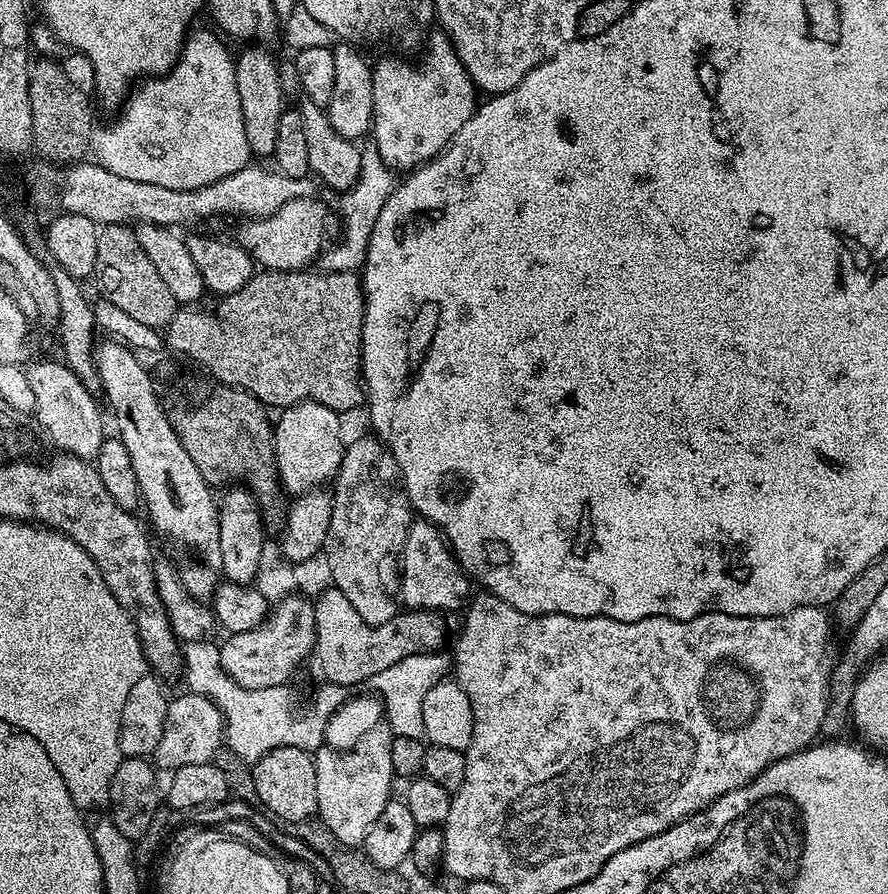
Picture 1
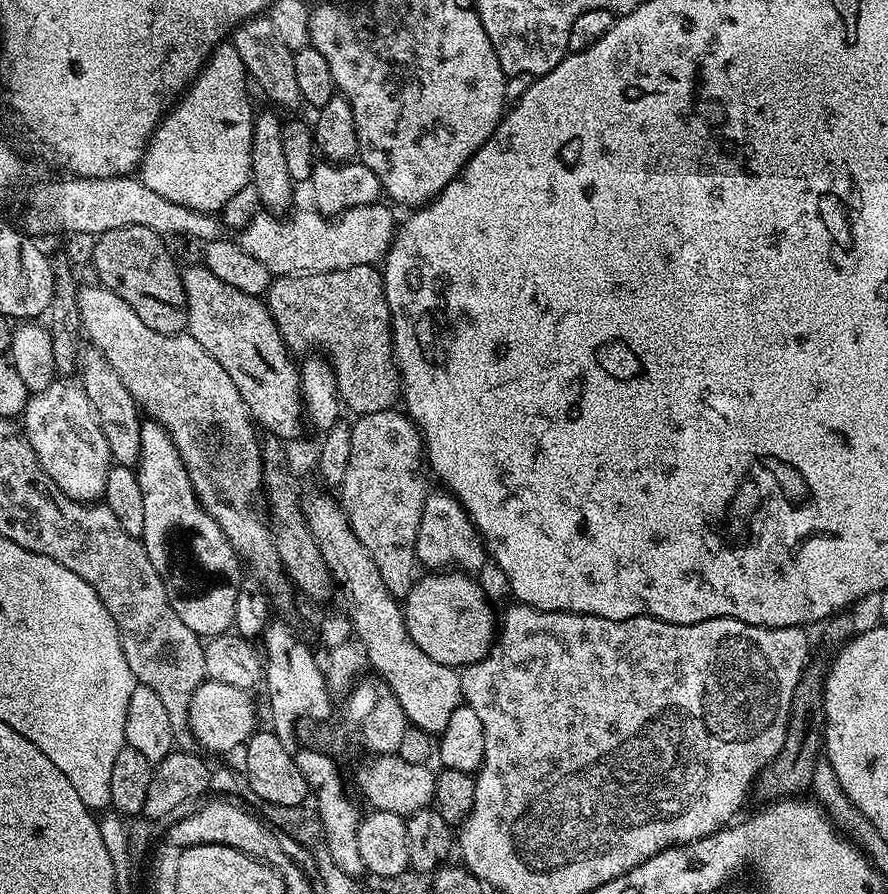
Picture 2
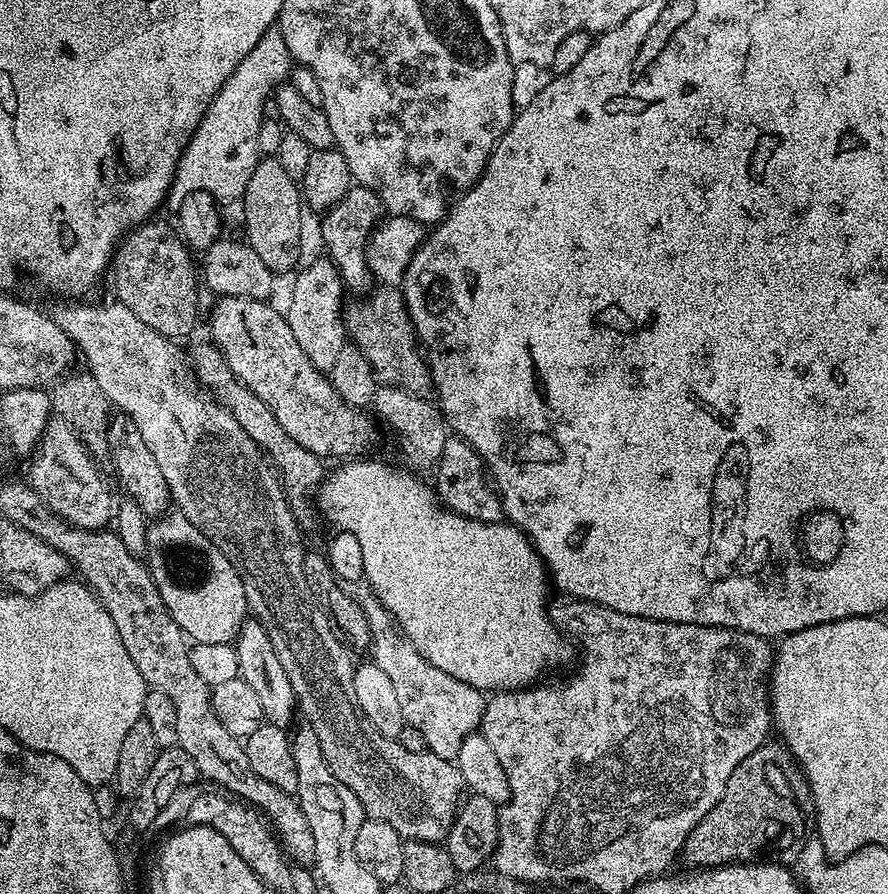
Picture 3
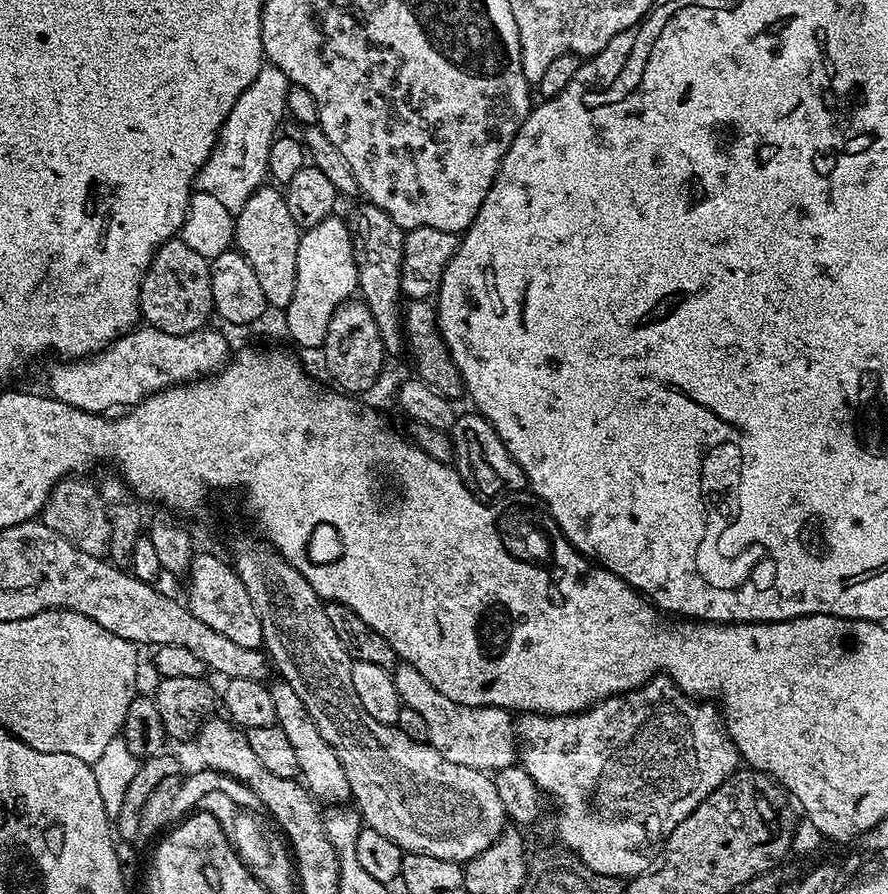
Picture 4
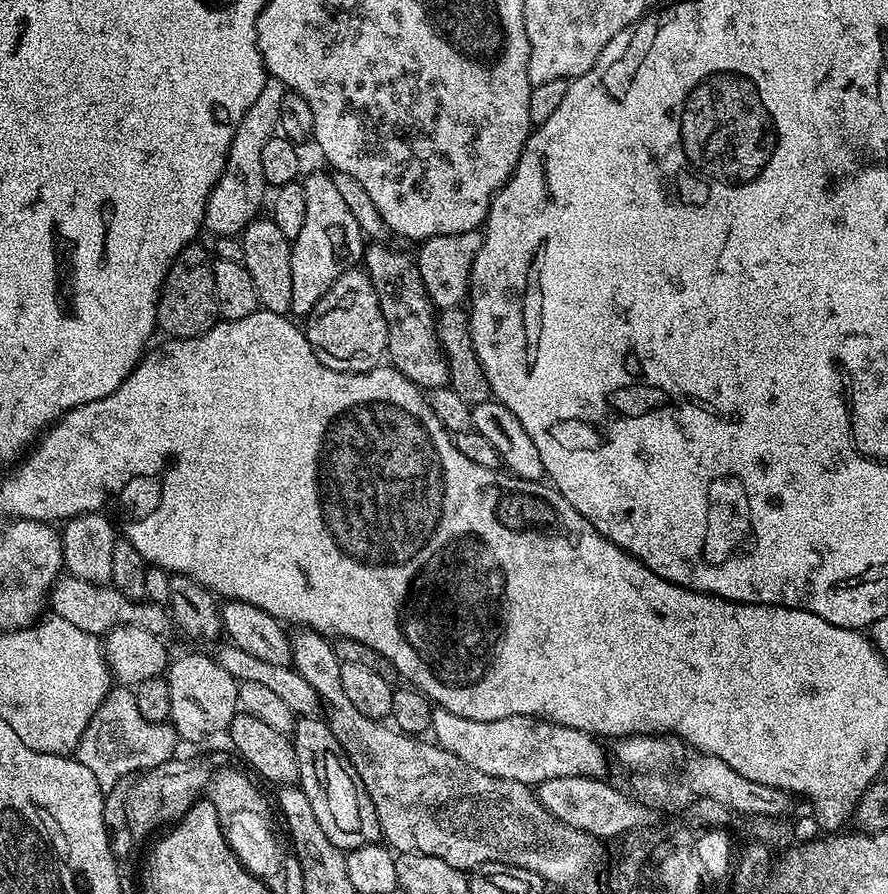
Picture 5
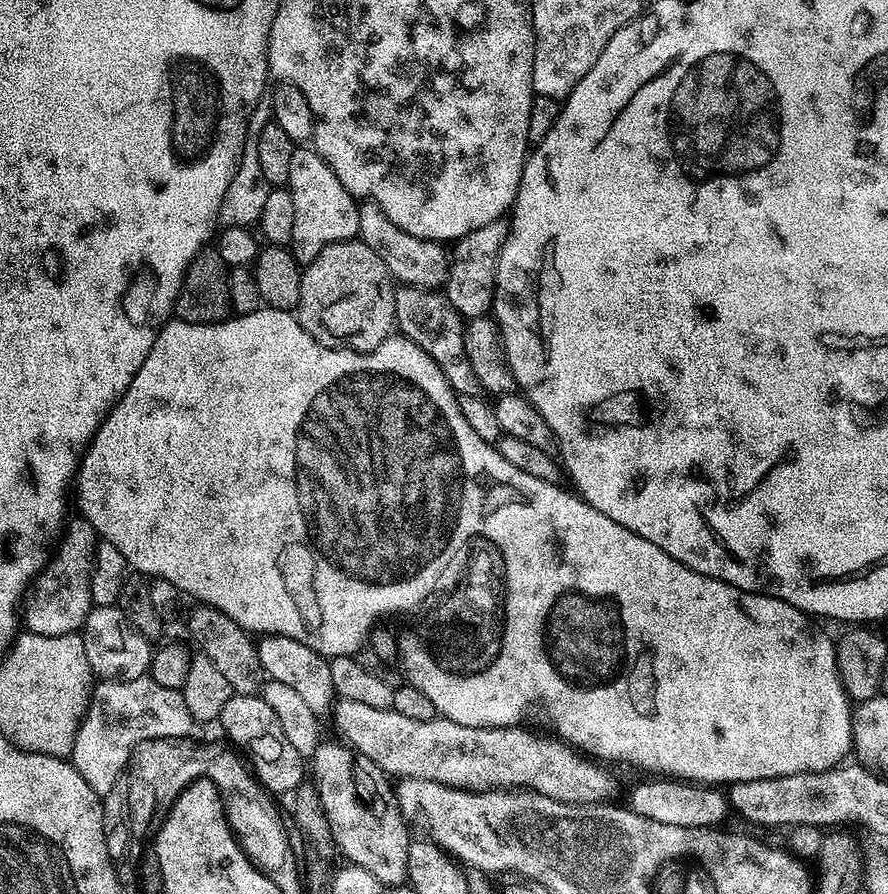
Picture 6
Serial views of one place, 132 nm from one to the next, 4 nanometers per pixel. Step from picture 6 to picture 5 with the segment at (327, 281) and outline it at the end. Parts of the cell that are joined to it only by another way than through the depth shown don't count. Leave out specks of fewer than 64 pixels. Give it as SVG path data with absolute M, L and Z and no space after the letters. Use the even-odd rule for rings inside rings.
M359 267L350 268L318 298L318 302L312 308L307 317L306 335L318 362L330 366L330 370L339 372L369 372L372 368L381 367L388 350L388 331L386 330L386 318L382 314L382 306L378 302L378 294L374 290L374 282L368 273Z

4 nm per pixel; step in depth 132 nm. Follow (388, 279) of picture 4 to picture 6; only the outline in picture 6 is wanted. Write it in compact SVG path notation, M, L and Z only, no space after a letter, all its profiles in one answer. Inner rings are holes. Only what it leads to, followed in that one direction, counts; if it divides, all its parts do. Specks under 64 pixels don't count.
M415 284L397 287L394 314L399 335L405 336L407 340L413 340L434 360L453 392L460 396L481 395L480 383L478 378L474 378L474 372L470 370L464 350L465 321L460 313L449 304L443 291L417 288Z

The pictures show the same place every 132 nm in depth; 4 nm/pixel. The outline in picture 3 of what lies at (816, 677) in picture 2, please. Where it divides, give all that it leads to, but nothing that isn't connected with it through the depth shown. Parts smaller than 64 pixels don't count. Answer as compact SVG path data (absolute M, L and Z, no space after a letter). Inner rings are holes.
M764 743L761 748L754 750L750 758L746 758L730 774L730 782L726 782L726 790L722 798L694 826L692 833L686 838L682 860L692 864L693 869L721 868L723 864L739 864L741 862L756 862L761 859L764 851L768 851L773 861L785 866L791 865L798 858L802 846L810 835L810 813L813 811L812 791L803 770L792 756L792 751L785 748L783 743Z

